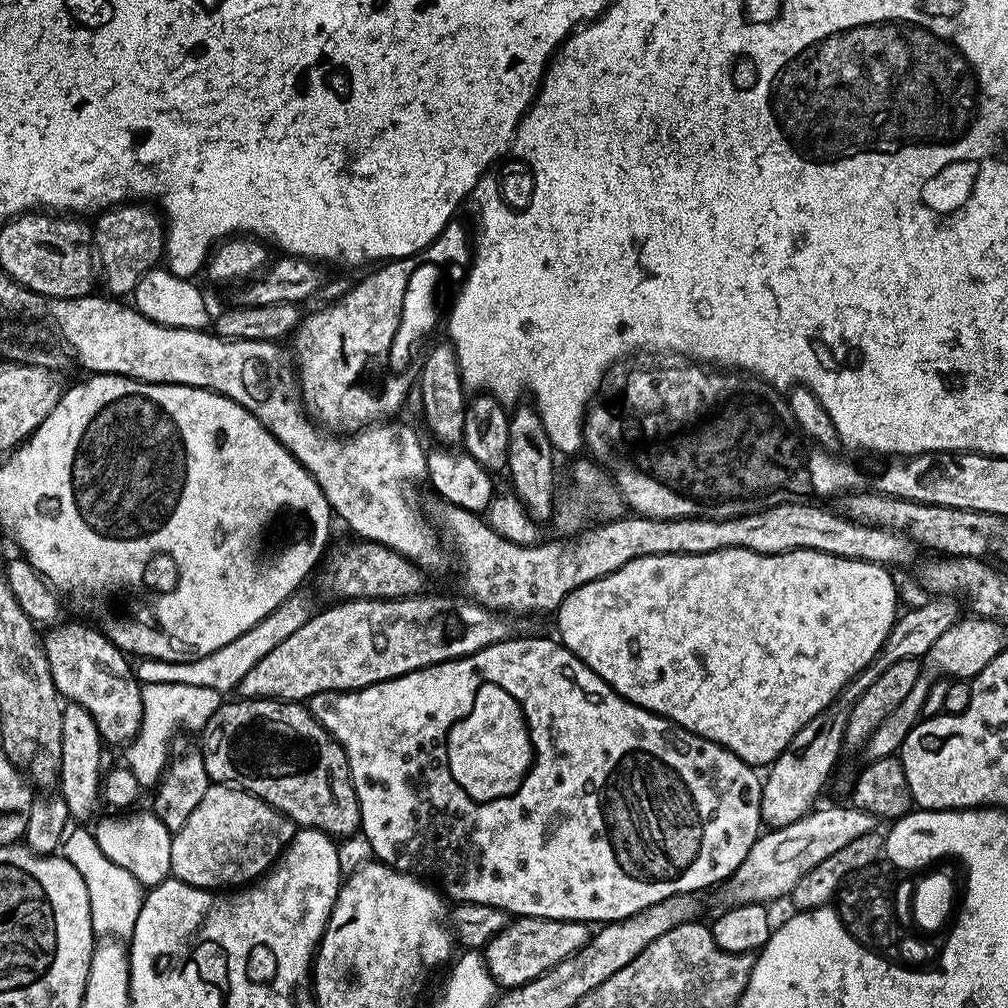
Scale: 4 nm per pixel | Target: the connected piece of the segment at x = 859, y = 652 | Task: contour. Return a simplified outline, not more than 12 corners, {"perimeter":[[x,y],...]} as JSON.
{"perimeter":[[647,556],[560,643],[768,766],[882,650],[883,564]]}

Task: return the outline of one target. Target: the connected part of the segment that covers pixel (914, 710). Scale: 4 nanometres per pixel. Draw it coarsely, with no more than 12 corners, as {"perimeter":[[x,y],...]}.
{"perimeter":[[957,620],[922,657],[910,694],[866,745],[899,753],[941,678],[977,676],[1006,647],[1003,623]]}

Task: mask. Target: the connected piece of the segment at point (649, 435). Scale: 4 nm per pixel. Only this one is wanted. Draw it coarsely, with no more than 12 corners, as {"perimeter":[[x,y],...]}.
{"perimeter":[[636,372],[584,444],[633,513],[725,520],[860,476],[759,376]]}

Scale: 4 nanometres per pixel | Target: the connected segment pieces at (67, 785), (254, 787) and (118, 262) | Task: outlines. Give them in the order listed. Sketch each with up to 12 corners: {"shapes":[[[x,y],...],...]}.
{"shapes":[[[64,704],[58,794],[73,821],[101,797],[102,741],[80,704]],[[300,702],[221,703],[209,779],[360,832],[342,746]],[[144,202],[101,211],[92,247],[105,293],[127,297],[161,263],[166,225]]]}

